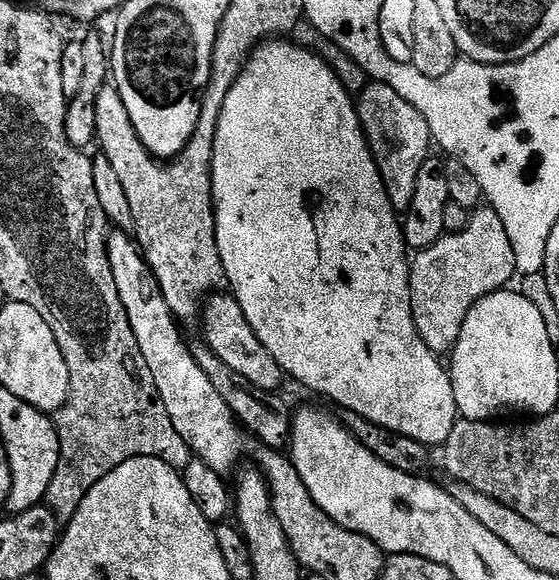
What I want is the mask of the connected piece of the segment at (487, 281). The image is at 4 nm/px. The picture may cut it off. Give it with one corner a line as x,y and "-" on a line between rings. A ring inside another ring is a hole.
480,207
468,216
467,229
460,233
449,233
428,249
418,250
409,265
411,271
411,306
413,307
413,323
425,343
437,355
450,354
457,339
461,335
461,327
465,323
465,315
473,306
490,293
498,293
516,276
513,243
509,243
509,231
505,231
505,223
489,207

